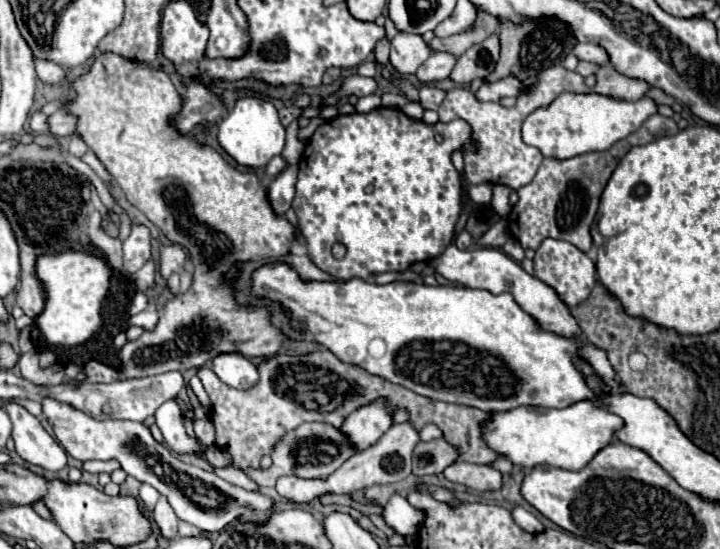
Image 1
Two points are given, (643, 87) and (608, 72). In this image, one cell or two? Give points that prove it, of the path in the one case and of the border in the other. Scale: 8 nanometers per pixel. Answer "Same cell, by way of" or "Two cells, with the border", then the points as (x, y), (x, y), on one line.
Same cell, by way of (642, 87)

